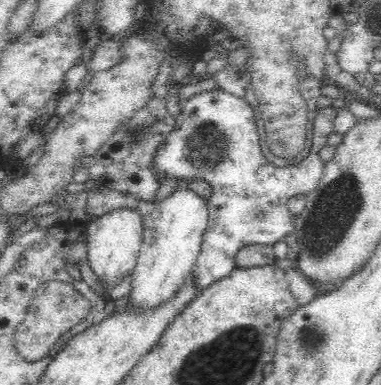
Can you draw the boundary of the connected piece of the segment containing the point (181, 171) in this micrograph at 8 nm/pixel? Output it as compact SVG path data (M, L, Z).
M218 88L195 94L192 98L182 101L181 113L175 120L173 130L170 130L154 152L150 169L154 177L162 182L163 179L190 181L201 179L212 189L212 194L206 200L209 211L208 225L203 235L201 252L195 261L190 276L192 283L202 290L213 282L228 277L235 268L235 255L244 247L251 244L274 245L284 239L284 236L294 231L294 216L287 208L288 200L298 194L308 195L316 190L323 175L325 162L320 159L318 152L327 145L328 137L334 132L334 120L338 109L332 105L321 108L316 113L313 125L313 141L309 155L299 165L277 167L267 161L262 154L257 131L256 110L243 98L231 95Z

